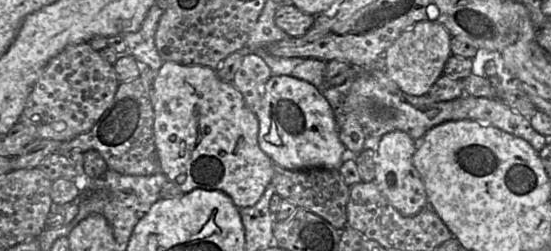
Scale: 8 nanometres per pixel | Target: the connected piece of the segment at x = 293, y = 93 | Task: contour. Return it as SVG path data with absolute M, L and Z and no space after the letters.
M272 75L255 113L259 123L258 144L275 165L288 170L335 168L342 164L346 150L339 138L333 110L322 92L303 80Z

